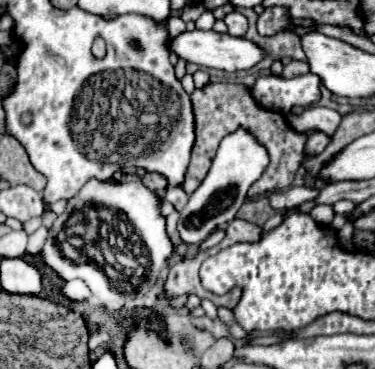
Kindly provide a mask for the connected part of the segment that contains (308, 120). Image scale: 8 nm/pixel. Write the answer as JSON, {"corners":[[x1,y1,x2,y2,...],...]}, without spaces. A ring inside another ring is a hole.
{"corners":[[310,107,310,109,304,109,302,115,290,113,288,119,296,129,302,129,302,131,304,129,306,131,320,129,328,136,333,137,342,121,342,115,338,111,326,109,326,107]]}

